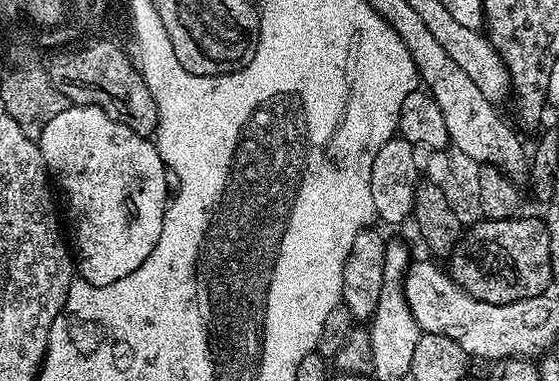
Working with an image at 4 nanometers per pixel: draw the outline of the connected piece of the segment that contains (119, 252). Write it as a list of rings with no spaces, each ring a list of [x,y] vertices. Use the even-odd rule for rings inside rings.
[[[70,105],[65,111],[56,113],[56,117],[44,125],[44,133],[36,142],[42,150],[47,172],[66,198],[64,215],[70,218],[70,227],[78,242],[76,271],[80,278],[94,287],[103,287],[140,269],[140,265],[148,261],[148,253],[156,249],[156,241],[160,241],[160,229],[168,206],[168,168],[157,146],[147,136],[132,133],[128,125],[111,119],[108,112],[93,105]]]

